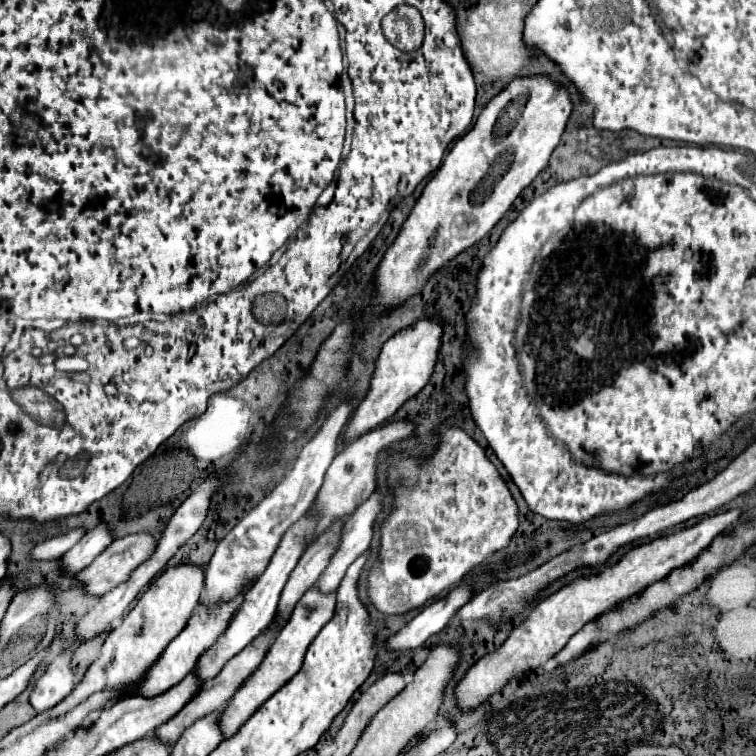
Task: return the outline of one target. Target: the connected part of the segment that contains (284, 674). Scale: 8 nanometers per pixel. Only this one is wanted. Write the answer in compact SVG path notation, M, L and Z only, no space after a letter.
M312 585L302 595L302 599L294 607L288 623L282 627L276 641L272 643L262 665L246 679L242 689L238 689L232 703L228 705L226 713L222 713L222 731L226 737L230 737L230 733L238 731L238 727L250 717L250 713L254 713L254 709L258 709L258 705L262 705L262 701L270 699L286 681L290 681L298 673L298 669L302 667L304 653L306 653L308 645L320 633L322 625L326 625L330 621L330 617L334 617L334 609L336 609L336 591L334 593L322 593L316 585Z

